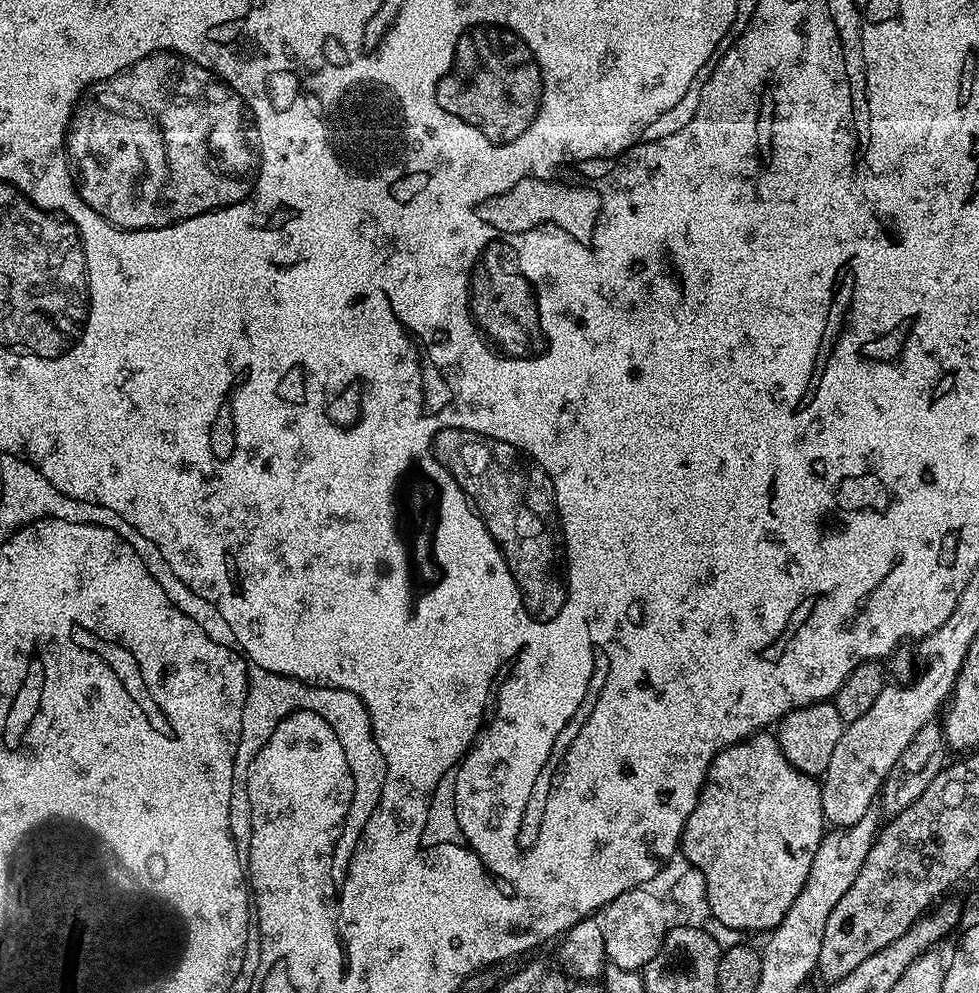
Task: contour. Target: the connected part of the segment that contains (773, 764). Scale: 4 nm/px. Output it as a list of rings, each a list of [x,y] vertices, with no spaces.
[[[765,730],[757,732],[755,736],[739,744],[731,744],[730,747],[723,748],[714,758],[714,762],[708,768],[708,776],[704,780],[704,789],[700,791],[698,802],[684,827],[680,848],[682,856],[684,852],[685,858],[689,860],[687,863],[705,875],[706,890],[708,891],[706,908],[712,911],[709,912],[711,919],[722,922],[722,926],[730,926],[741,934],[748,934],[748,932],[768,934],[780,925],[782,918],[786,918],[786,912],[790,910],[790,906],[794,906],[794,900],[798,898],[798,894],[802,894],[806,880],[810,878],[810,866],[814,863],[814,854],[818,854],[818,846],[822,842],[825,831],[826,821],[822,810],[822,794],[817,777],[808,776],[793,766],[780,748],[779,739],[771,731]]]

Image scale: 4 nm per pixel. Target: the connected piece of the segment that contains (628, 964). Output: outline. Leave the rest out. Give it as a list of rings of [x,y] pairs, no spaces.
[[[647,887],[632,888],[618,894],[601,909],[599,921],[607,959],[611,965],[639,971],[653,960],[670,927],[668,912],[663,902]]]

